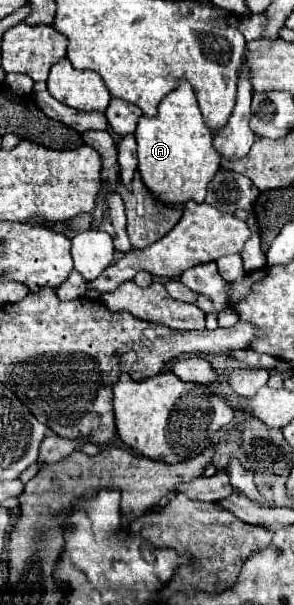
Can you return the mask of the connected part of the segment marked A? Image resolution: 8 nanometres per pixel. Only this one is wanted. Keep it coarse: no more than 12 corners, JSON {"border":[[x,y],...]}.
{"border":[[181,81],[141,117],[139,175],[157,201],[201,203],[221,165]]}

